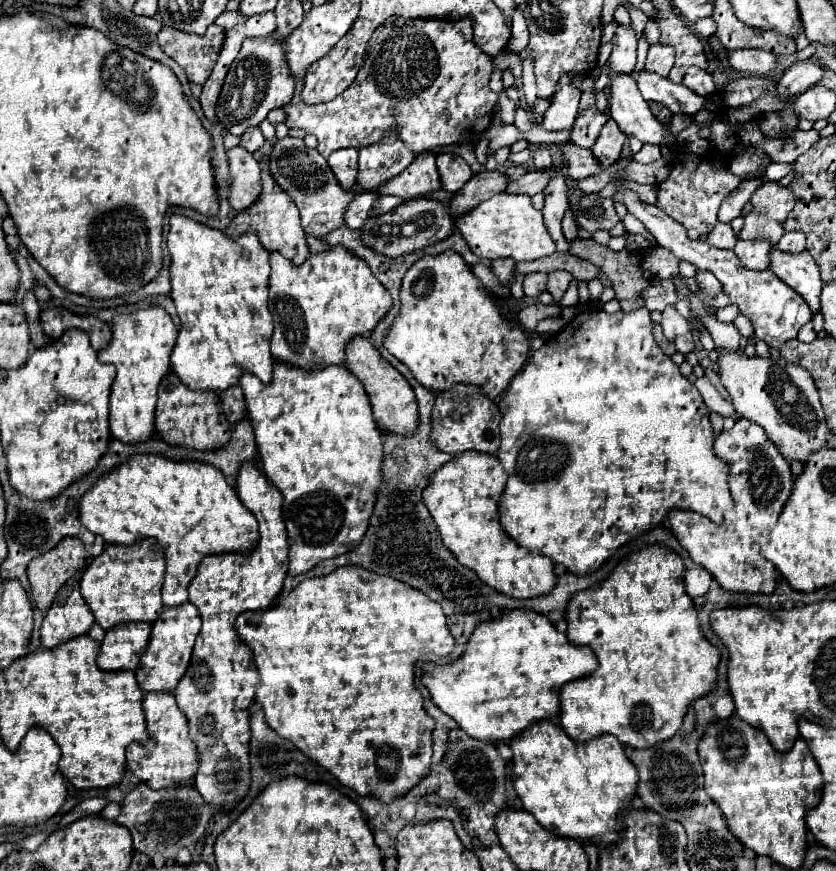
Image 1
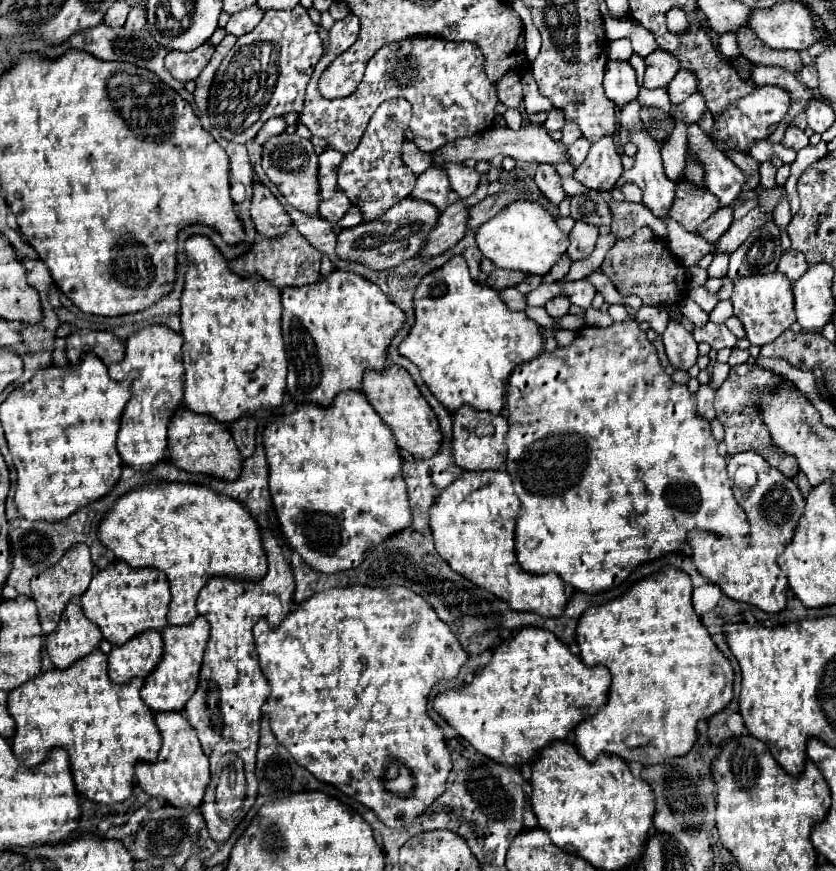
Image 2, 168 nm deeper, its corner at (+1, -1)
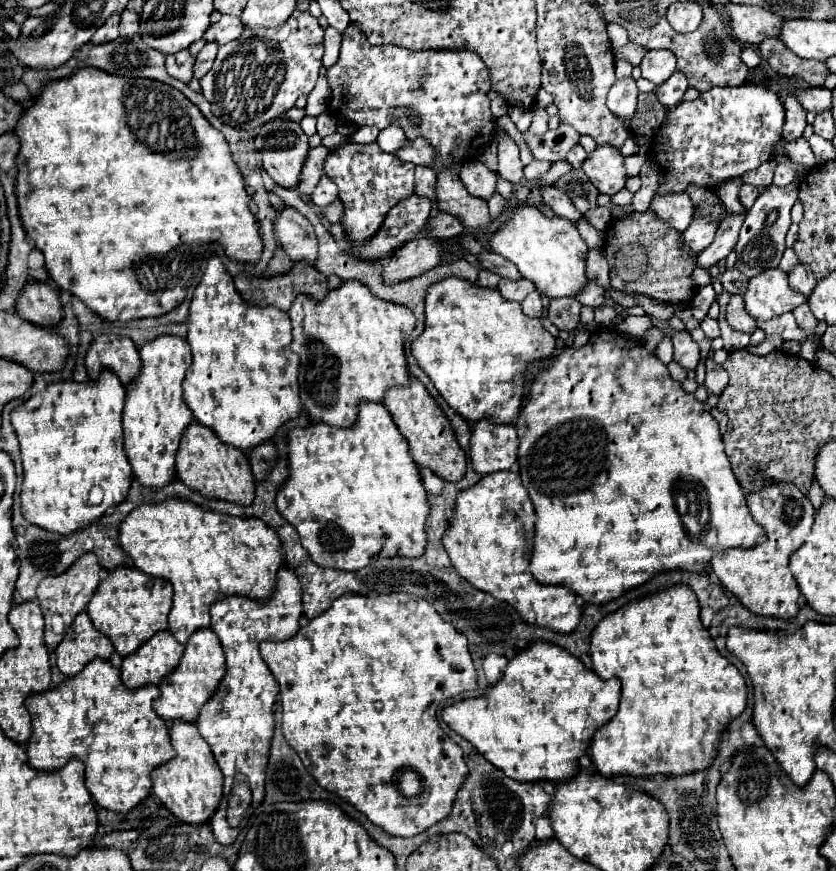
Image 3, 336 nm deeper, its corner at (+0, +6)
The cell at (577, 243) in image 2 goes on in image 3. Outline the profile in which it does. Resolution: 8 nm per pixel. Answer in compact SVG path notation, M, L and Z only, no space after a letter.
M600 247L588 249L586 271L588 271L588 277L592 281L596 281L598 285L602 285L602 287L610 285L610 279L608 279L608 261L606 261L606 257L604 257Z

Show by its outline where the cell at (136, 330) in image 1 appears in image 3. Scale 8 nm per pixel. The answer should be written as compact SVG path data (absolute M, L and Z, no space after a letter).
M158 335L138 349L142 367L132 383L126 385L124 407L124 453L136 479L146 487L164 487L176 477L174 457L180 435L192 421L192 411L184 403L182 379L192 363L188 341L178 335Z

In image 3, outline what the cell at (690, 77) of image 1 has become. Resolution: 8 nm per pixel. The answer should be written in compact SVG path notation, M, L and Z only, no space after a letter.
M676 71L668 81L664 81L656 89L656 95L666 109L672 109L676 103L682 101L682 95L686 93L686 89L688 89L688 79L684 79L684 73Z

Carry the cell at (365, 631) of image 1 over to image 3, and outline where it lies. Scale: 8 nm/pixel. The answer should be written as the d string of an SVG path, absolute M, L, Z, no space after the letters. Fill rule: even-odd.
M394 591L390 595L342 595L324 613L320 613L318 617L308 619L306 635L302 631L298 631L292 639L286 639L286 641L262 641L260 643L260 655L266 661L266 665L270 667L274 679L280 685L282 733L284 733L286 741L290 743L290 747L300 755L304 767L312 773L312 777L324 789L328 789L328 791L336 793L338 797L350 801L358 811L362 811L372 823L382 827L388 835L414 837L414 835L422 833L424 829L428 829L430 825L434 825L436 821L444 819L450 813L456 791L460 789L460 785L462 785L462 781L468 773L468 767L462 759L462 749L440 729L438 719L436 719L436 709L440 707L442 699L450 699L454 695L460 695L462 691L476 689L478 673L476 673L474 661L470 657L466 637L460 631L456 631L454 625L446 623L426 599L420 599L420 597L414 597L414 595L404 595L404 593L398 593L398 591ZM398 769L412 769L420 775L422 789L420 789L418 795L404 797L398 791L398 787L394 785L394 777L396 777Z

